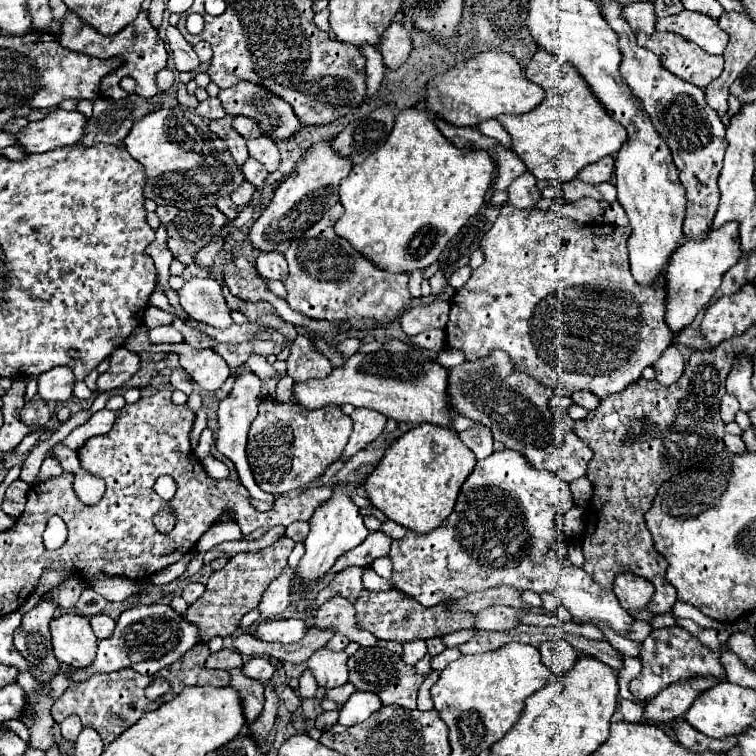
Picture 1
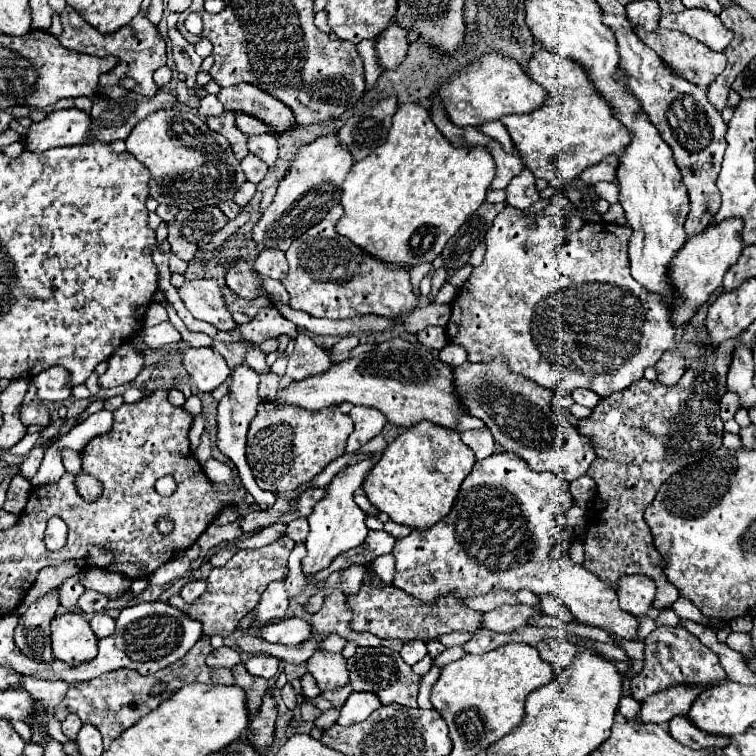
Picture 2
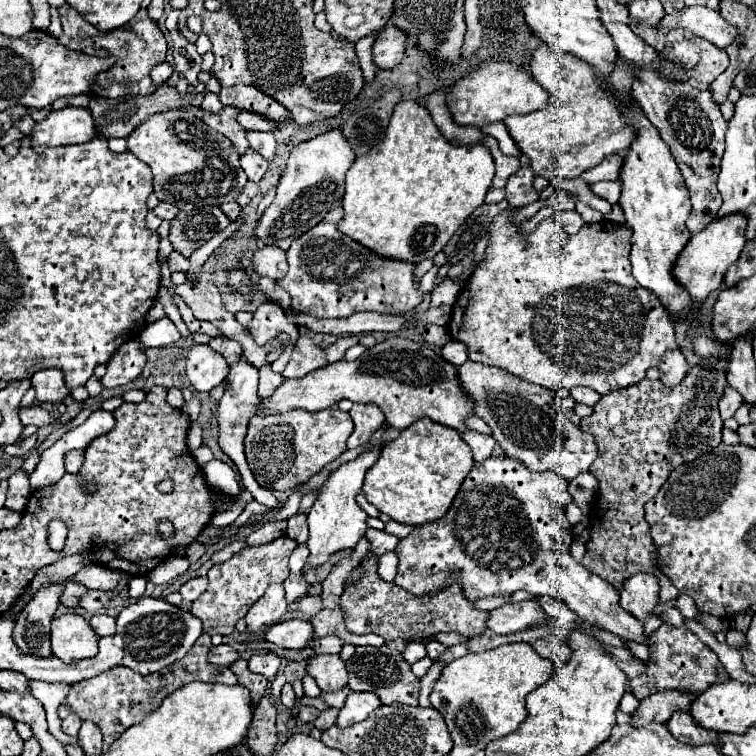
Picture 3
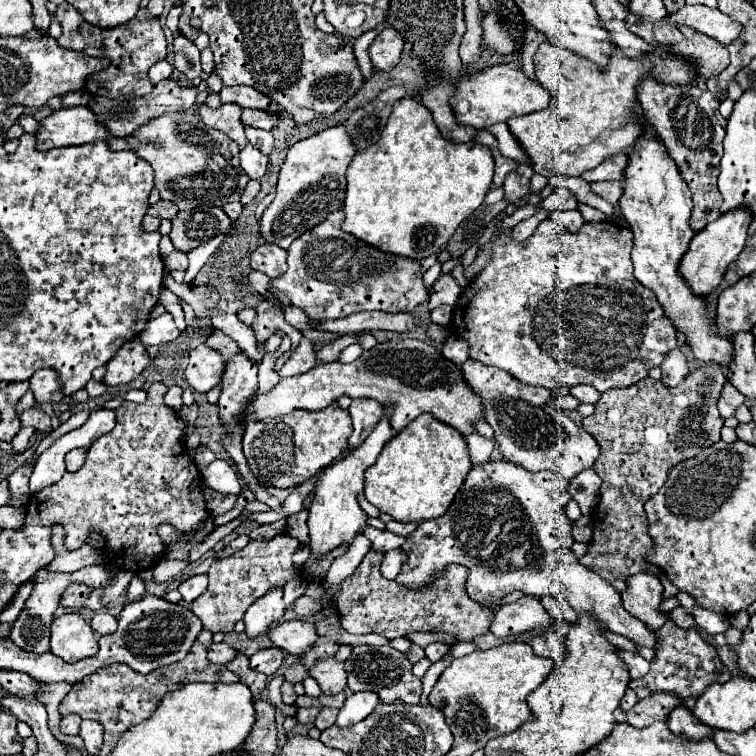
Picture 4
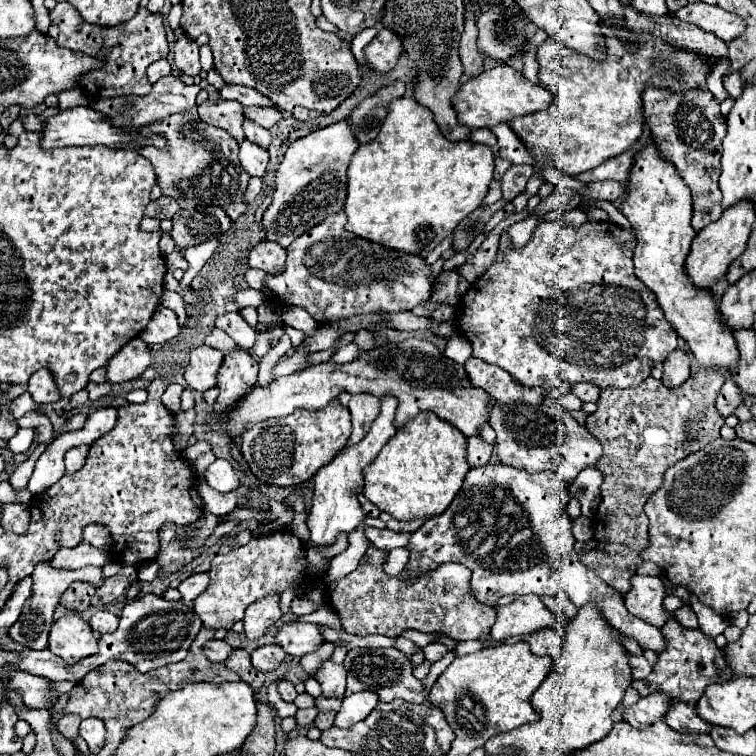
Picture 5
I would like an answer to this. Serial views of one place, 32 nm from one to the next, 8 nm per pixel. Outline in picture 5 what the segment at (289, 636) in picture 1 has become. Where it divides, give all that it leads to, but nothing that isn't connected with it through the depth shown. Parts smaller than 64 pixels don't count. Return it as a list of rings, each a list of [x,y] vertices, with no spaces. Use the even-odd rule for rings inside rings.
[[[286,622],[274,634],[274,642],[280,644],[290,656],[304,656],[314,652],[322,644],[322,634],[316,624],[306,622]]]

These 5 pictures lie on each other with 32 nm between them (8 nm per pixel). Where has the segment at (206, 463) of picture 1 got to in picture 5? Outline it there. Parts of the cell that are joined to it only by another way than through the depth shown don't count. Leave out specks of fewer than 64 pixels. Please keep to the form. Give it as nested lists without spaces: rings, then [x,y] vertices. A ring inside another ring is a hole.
[[[214,460],[204,472],[204,480],[218,492],[232,492],[240,486],[238,476],[228,460]]]

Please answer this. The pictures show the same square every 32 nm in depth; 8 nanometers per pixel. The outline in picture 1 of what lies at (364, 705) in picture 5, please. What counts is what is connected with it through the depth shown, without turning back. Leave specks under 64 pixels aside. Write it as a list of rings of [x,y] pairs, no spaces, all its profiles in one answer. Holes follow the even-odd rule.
[[[356,692],[348,698],[348,702],[340,710],[340,724],[342,726],[354,726],[358,722],[364,722],[372,712],[380,710],[382,702],[372,692]]]

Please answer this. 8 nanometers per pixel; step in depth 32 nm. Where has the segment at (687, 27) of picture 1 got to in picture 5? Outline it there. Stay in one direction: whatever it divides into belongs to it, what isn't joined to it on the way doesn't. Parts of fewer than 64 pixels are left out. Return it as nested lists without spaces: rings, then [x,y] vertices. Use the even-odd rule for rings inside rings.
[[[700,2],[680,8],[674,14],[674,18],[688,22],[688,24],[696,24],[704,32],[712,32],[726,44],[732,42],[736,36],[740,36],[740,32],[744,32],[742,18],[738,18],[730,12],[724,12],[718,6],[708,6],[708,4],[700,4]]]

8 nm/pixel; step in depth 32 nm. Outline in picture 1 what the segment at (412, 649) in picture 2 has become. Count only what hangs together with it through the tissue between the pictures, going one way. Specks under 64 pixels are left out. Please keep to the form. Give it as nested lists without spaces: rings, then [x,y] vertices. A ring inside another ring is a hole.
[[[416,640],[412,644],[404,644],[404,662],[406,664],[412,664],[414,666],[424,654],[426,654],[426,644],[424,642]]]

